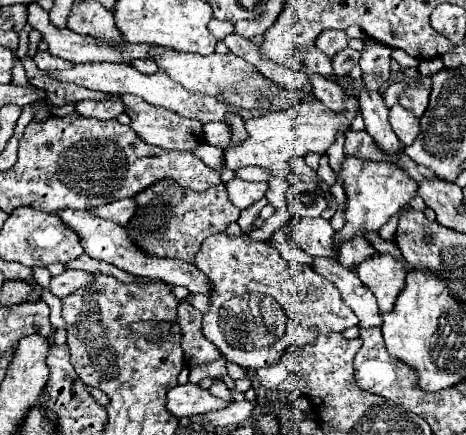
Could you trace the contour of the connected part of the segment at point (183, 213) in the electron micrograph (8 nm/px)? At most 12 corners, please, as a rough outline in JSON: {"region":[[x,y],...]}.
{"region":[[168,180],[136,194],[126,226],[152,256],[194,262],[236,222],[226,186]]}

